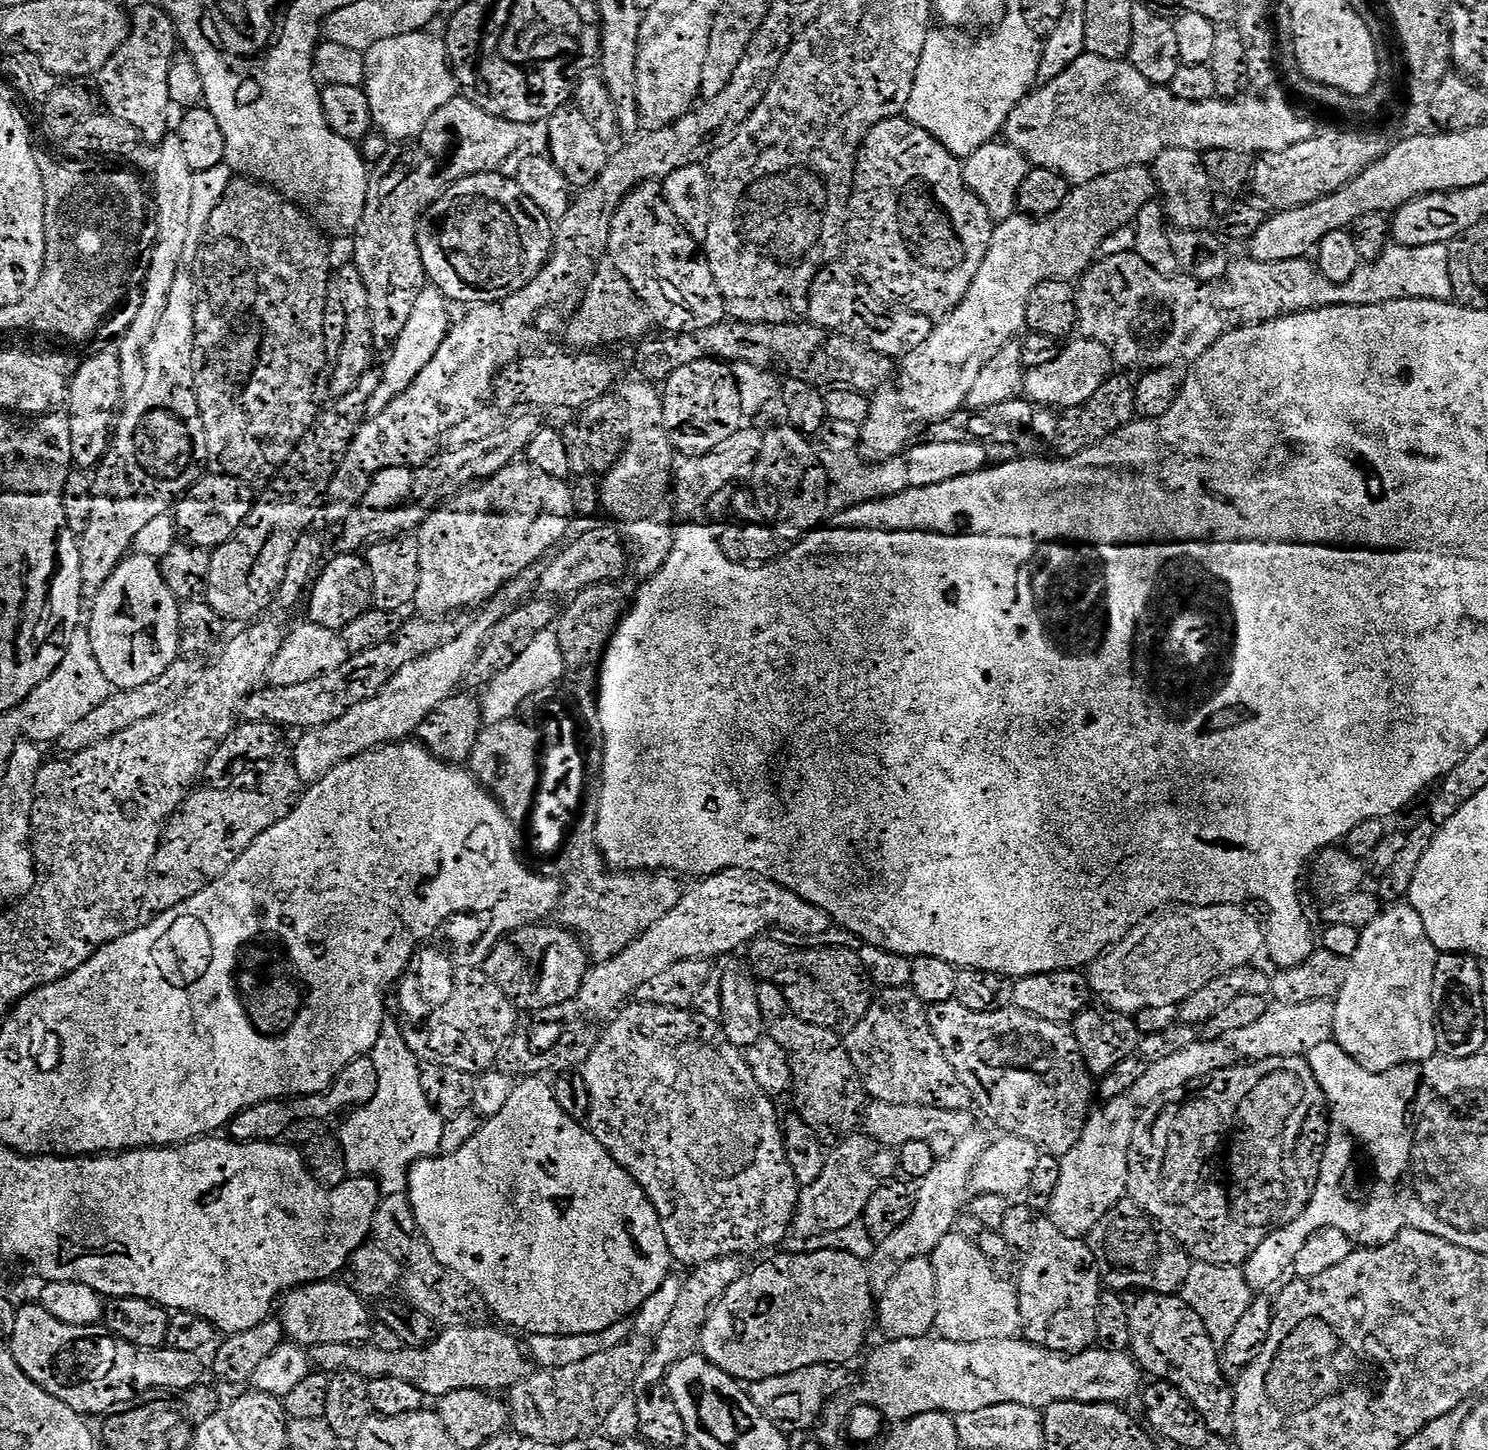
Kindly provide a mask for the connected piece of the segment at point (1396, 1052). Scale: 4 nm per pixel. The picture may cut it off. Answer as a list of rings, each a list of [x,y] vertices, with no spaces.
[[[1407,902],[1392,904],[1397,912],[1384,917],[1384,920],[1373,924],[1364,936],[1363,948],[1355,956],[1353,981],[1348,983],[1348,992],[1340,1000],[1340,1020],[1330,1020],[1334,1039],[1346,1054],[1355,1058],[1362,1056],[1412,1056],[1408,1058],[1427,1058],[1437,1051],[1436,1032],[1438,1021],[1436,1007],[1432,1001],[1436,957],[1438,950],[1422,926],[1422,918]]]

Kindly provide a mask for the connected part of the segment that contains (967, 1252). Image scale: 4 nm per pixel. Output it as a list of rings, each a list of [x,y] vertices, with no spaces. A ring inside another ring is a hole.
[[[956,1231],[944,1244],[933,1249],[930,1274],[936,1279],[934,1312],[941,1316],[945,1325],[958,1330],[959,1339],[973,1342],[973,1338],[986,1338],[982,1324],[993,1320],[991,1306],[1015,1307],[1018,1297],[1013,1281],[1003,1280],[988,1261],[987,1254],[963,1234],[963,1231]]]

